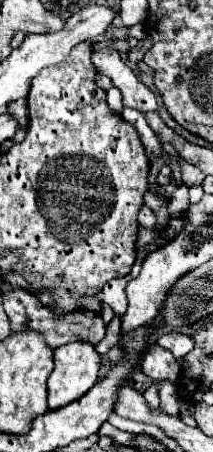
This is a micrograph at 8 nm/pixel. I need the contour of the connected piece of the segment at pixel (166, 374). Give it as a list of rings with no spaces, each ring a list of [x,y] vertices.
[[[161,346],[149,348],[149,352],[145,354],[145,358],[141,362],[141,370],[151,380],[171,380],[171,382],[177,382],[177,378],[181,376],[179,362],[173,358],[173,354],[169,350],[165,350]]]

